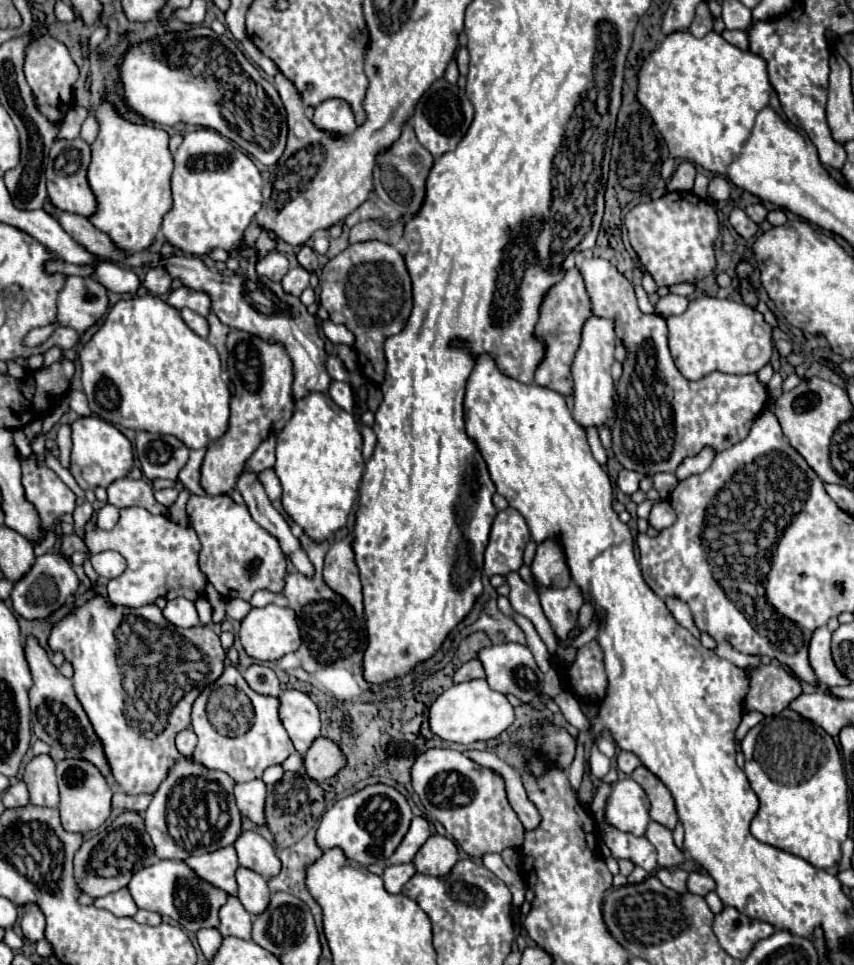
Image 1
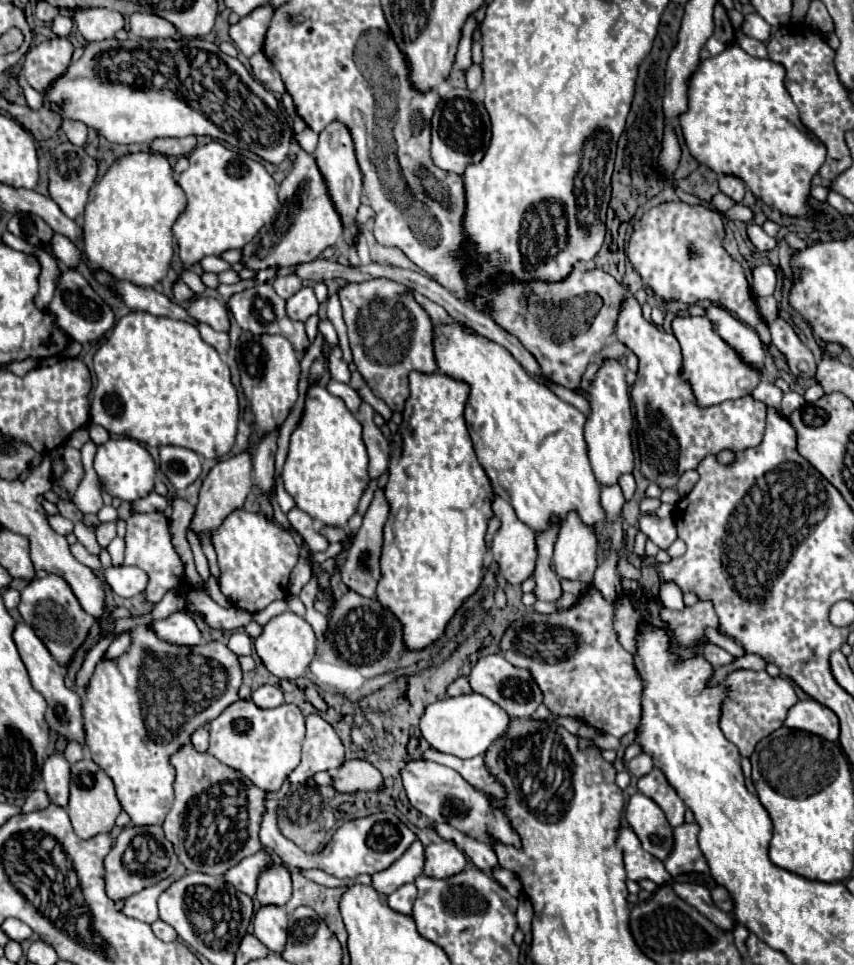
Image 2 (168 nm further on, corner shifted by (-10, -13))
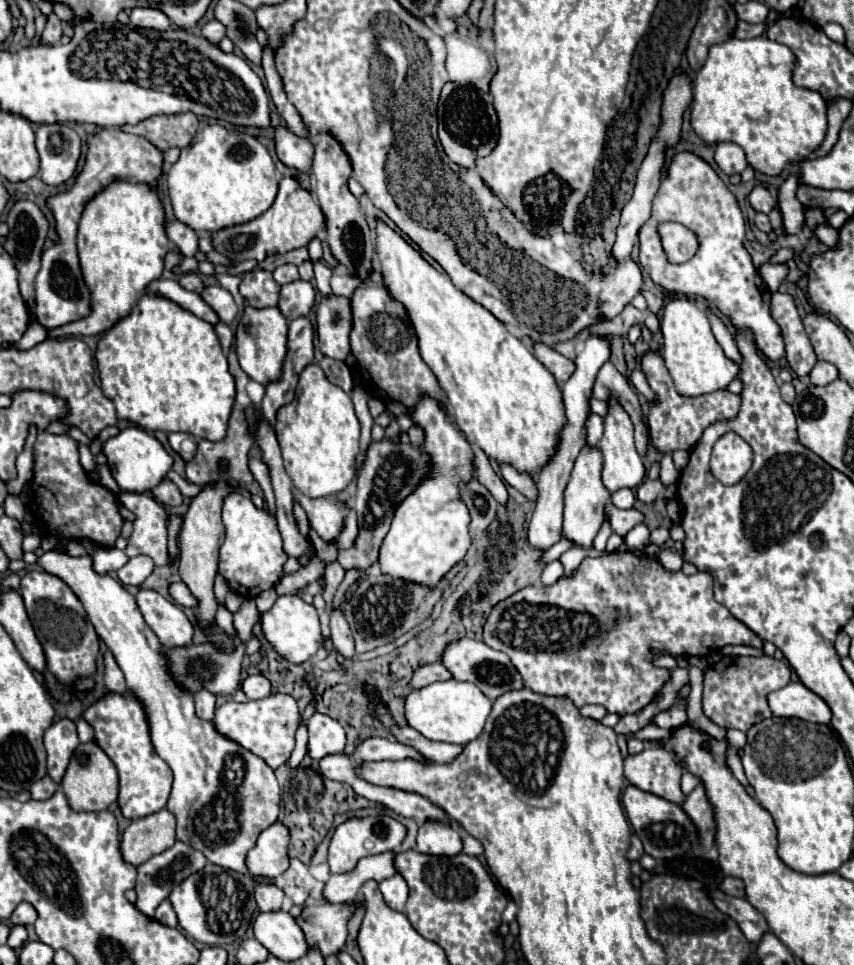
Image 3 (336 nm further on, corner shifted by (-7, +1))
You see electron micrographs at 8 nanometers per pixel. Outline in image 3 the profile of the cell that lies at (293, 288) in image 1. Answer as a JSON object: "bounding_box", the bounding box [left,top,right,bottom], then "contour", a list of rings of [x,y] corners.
{"bounding_box":[279,280,315,320],"contour":[[[295,280],[291,284],[281,286],[279,310],[287,320],[295,320],[305,316],[315,302],[315,290],[305,280]]]}

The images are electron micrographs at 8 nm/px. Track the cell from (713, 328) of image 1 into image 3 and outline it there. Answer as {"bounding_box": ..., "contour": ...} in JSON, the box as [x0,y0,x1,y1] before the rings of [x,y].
{"bounding_box":[661,298,739,396],"contour":[[[673,298],[663,308],[661,332],[663,332],[661,356],[675,382],[675,390],[681,396],[701,396],[715,390],[723,390],[731,380],[737,378],[739,372],[737,364],[723,354],[721,346],[717,344],[711,332],[707,314],[695,302],[687,298]]]}

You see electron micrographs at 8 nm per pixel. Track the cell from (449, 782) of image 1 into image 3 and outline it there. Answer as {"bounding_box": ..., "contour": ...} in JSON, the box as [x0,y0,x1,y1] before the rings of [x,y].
{"bounding_box":[353,736,425,766],"contour":[[[377,736],[359,742],[353,752],[353,760],[357,766],[371,760],[405,760],[405,758],[425,760],[411,746],[399,744],[397,740],[389,740],[389,738],[377,738]]]}

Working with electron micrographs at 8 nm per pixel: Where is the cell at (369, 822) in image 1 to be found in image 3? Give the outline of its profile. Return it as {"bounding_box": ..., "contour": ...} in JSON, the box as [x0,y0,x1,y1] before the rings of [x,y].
{"bounding_box":[329,816,407,874],"contour":[[[371,816],[371,818],[351,818],[351,820],[347,820],[345,824],[337,826],[337,830],[331,838],[331,846],[329,846],[331,874],[351,872],[355,868],[355,864],[365,856],[397,850],[401,846],[403,838],[405,838],[405,832],[407,832],[405,826],[399,824],[397,820],[389,818],[389,816]]]}

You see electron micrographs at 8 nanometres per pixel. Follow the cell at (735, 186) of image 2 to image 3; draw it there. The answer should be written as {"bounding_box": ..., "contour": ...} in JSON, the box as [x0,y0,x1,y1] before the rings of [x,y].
{"bounding_box":[715,142,747,174],"contour":[[[719,142],[715,150],[715,162],[725,174],[741,174],[747,166],[745,152],[739,144],[735,142]]]}

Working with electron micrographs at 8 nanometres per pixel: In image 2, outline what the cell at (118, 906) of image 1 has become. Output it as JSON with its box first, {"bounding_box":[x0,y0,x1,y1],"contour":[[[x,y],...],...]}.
{"bounding_box":[122,866,184,924],"contour":[[[184,866],[178,868],[178,872],[174,872],[168,880],[162,880],[150,888],[144,888],[142,892],[138,894],[132,894],[130,898],[126,898],[124,906],[122,906],[122,914],[134,918],[134,920],[140,920],[140,922],[146,922],[146,924],[152,924],[158,920],[158,908],[156,908],[156,900],[160,896],[160,892],[176,878],[180,878],[184,874]]]}

